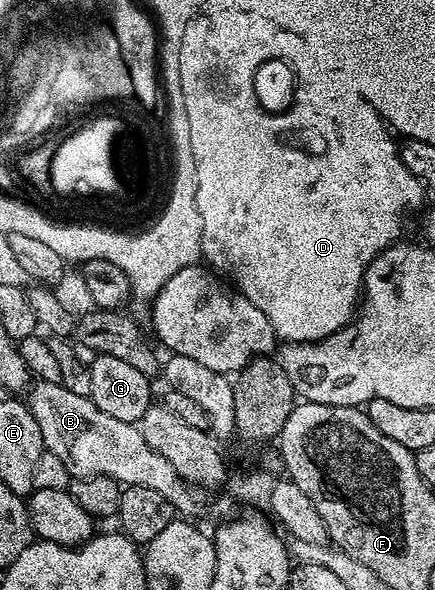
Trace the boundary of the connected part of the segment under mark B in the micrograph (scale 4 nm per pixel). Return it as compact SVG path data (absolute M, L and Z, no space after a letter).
M34 382L28 388L27 402L35 421L39 421L45 449L55 453L55 457L67 465L70 476L82 479L102 475L125 487L155 489L155 493L163 493L163 497L167 497L174 512L185 517L201 515L208 509L210 496L182 480L175 465L147 445L138 424L118 421L116 417L103 413L103 409L99 409L88 395L71 393L71 389L61 382Z

